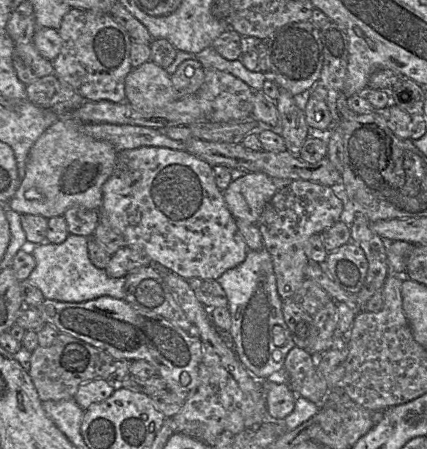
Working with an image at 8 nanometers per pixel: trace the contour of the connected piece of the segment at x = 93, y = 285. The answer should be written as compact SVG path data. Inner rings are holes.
M69 234L60 244L43 242L30 245L36 260L36 266L29 276L29 281L39 288L45 299L61 302L84 302L101 296L124 299L126 277L113 278L104 269L95 267L88 254L88 237Z

